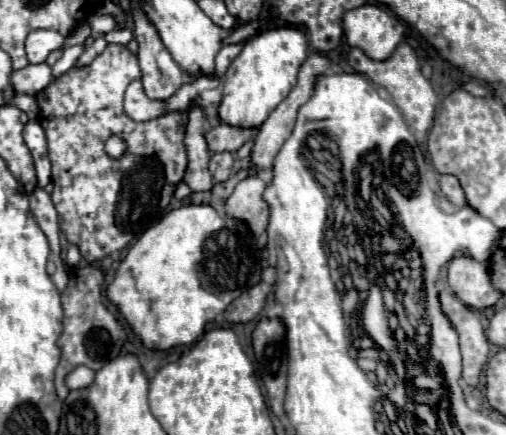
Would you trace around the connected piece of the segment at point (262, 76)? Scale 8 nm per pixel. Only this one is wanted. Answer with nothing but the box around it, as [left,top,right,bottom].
[219,28,309,124]

